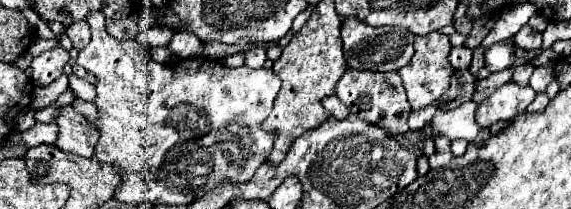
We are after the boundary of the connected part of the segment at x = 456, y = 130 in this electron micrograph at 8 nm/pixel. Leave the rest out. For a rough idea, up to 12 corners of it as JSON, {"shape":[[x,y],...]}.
{"shape":[[475,102],[457,110],[441,110],[431,120],[433,134],[449,140],[483,142],[509,122],[481,128],[475,120]]}

